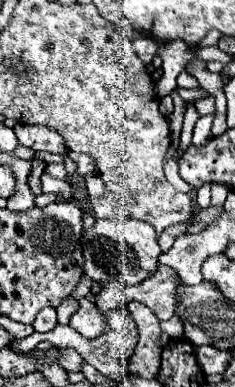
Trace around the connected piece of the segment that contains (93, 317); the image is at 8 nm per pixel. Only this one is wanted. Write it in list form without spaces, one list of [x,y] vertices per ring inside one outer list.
[[[79,298],[79,308],[71,314],[69,326],[85,338],[97,338],[107,328],[107,322],[89,298]]]

